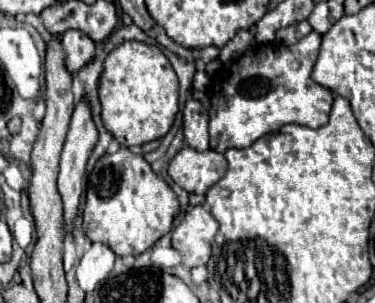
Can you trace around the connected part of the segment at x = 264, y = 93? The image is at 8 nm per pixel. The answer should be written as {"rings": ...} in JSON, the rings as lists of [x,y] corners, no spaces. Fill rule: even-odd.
{"rings":[[[310,32],[300,42],[292,46],[284,44],[270,44],[270,46],[256,46],[248,50],[240,60],[224,64],[212,82],[210,88],[210,148],[216,152],[226,152],[228,148],[248,148],[258,138],[280,130],[284,124],[304,124],[310,128],[320,128],[328,122],[330,108],[334,102],[334,94],[316,84],[312,80],[312,68],[318,58],[322,34]]]}

